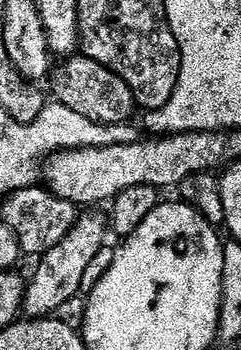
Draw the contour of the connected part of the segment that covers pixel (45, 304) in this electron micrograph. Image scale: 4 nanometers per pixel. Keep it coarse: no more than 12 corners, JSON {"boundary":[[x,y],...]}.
{"boundary":[[81,214],[39,256],[24,288],[23,314],[47,319],[106,246],[106,219]]}

